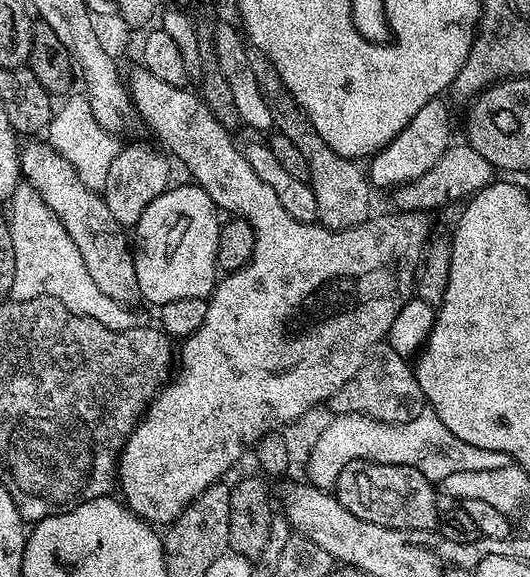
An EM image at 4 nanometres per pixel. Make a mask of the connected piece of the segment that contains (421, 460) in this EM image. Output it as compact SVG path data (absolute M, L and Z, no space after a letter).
M424 406L413 422L404 424L385 424L352 412L336 415L334 419L332 424L324 426L323 433L316 438L311 457L307 460L310 483L324 490L334 489L341 470L345 470L345 466L354 460L413 466L432 482L449 478L449 474L457 474L461 470L498 470L513 462L511 456L501 450L481 450L477 446L469 446L469 442L461 442L461 438L451 433L449 426L437 418L430 406Z

